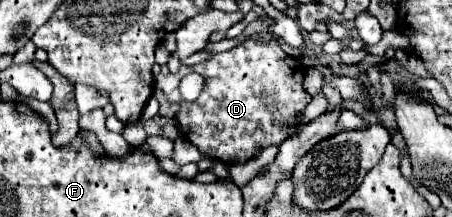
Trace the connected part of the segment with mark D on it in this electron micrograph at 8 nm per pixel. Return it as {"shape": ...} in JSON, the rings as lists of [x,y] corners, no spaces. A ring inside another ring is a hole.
{"shape":[[[277,42],[239,44],[201,64],[181,66],[177,74],[159,74],[155,86],[165,92],[171,104],[179,104],[175,122],[179,124],[181,136],[197,146],[199,152],[225,164],[243,164],[259,146],[281,144],[285,136],[295,134],[281,132],[281,126],[293,122],[311,102],[311,96],[303,90],[303,68],[295,58],[285,54]],[[189,72],[199,72],[207,78],[207,84],[195,102],[187,102],[179,94],[179,80]]]}

